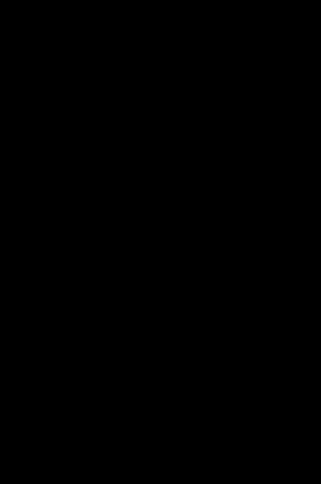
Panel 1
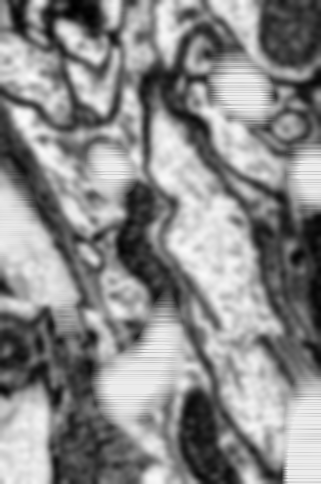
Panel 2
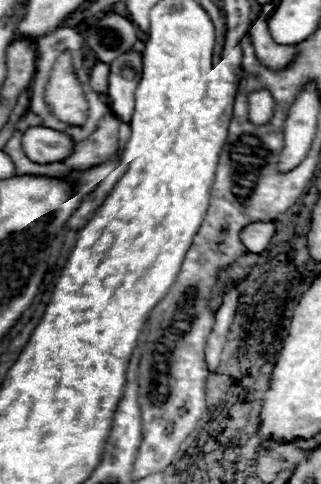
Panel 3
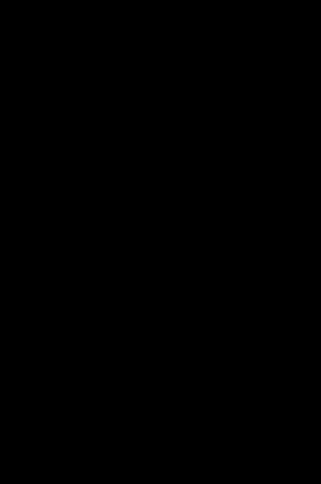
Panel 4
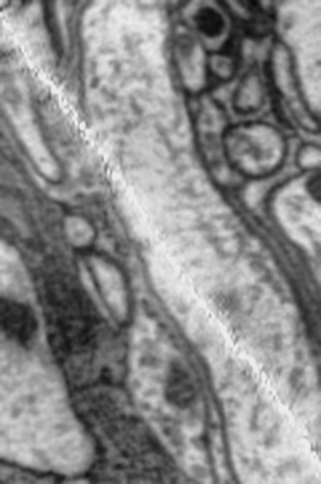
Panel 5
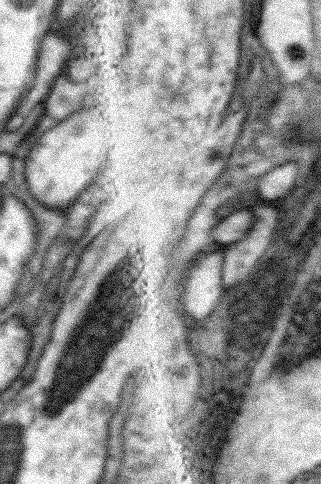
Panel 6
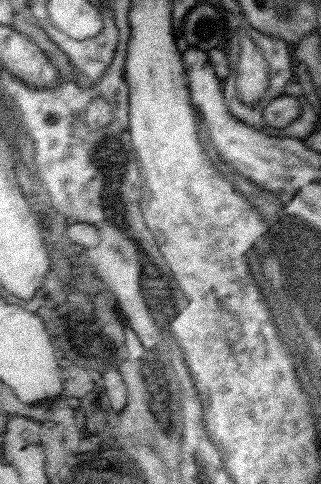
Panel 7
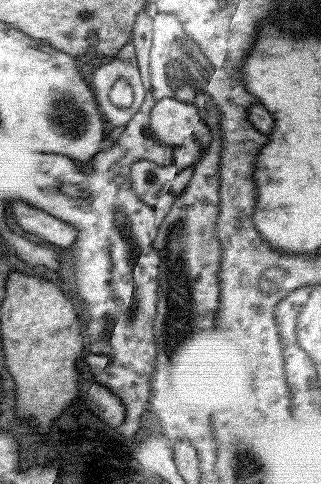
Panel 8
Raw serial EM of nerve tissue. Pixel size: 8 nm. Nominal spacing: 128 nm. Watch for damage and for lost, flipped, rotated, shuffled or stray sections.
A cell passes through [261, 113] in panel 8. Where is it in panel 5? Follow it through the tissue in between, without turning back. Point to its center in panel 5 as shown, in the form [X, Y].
[256, 149]

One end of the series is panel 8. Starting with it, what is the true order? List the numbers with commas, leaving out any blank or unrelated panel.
8, 2, 7, 3, 5, 6

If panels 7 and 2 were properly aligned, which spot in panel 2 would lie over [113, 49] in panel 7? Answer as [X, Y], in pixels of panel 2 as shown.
[104, 67]

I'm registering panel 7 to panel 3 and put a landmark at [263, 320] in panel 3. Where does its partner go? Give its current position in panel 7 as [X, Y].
[80, 322]

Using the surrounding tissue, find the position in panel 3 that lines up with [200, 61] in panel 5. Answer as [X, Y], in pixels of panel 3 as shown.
[116, 68]

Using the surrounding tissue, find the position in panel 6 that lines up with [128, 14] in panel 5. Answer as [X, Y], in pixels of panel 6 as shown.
[180, 8]

